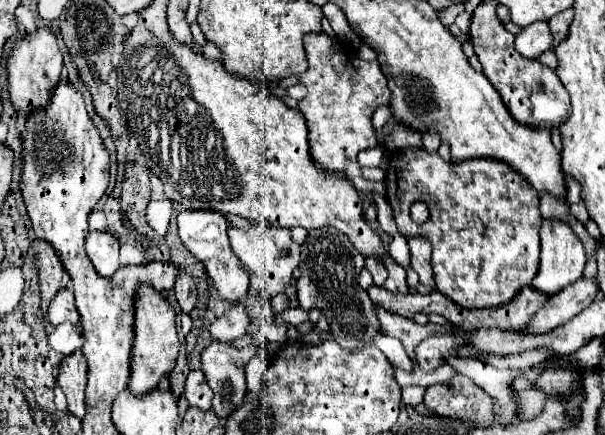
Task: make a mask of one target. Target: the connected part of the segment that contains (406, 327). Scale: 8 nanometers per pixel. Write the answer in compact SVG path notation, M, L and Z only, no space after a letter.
M377 306L375 310L377 310L377 318L379 318L379 324L381 324L383 334L401 340L401 344L407 350L409 358L411 358L417 342L425 340L431 334L439 334L439 332L443 334L443 332L449 332L451 330L451 324L445 324L445 326L433 326L433 324L419 326L417 322L407 320L403 316L397 316L397 314L393 314L393 312L385 310L385 308L379 308Z

